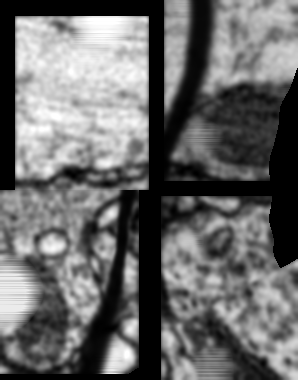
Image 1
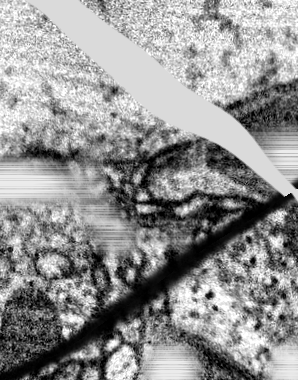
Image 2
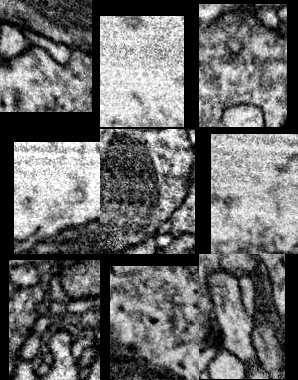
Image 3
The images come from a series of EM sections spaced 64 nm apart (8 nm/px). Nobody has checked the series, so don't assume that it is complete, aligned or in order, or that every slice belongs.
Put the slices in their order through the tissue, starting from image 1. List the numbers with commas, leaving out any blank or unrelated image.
1, 3, 2

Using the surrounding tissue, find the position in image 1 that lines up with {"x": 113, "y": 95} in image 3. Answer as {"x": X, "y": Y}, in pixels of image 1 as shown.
{"x": 53, "y": 101}

